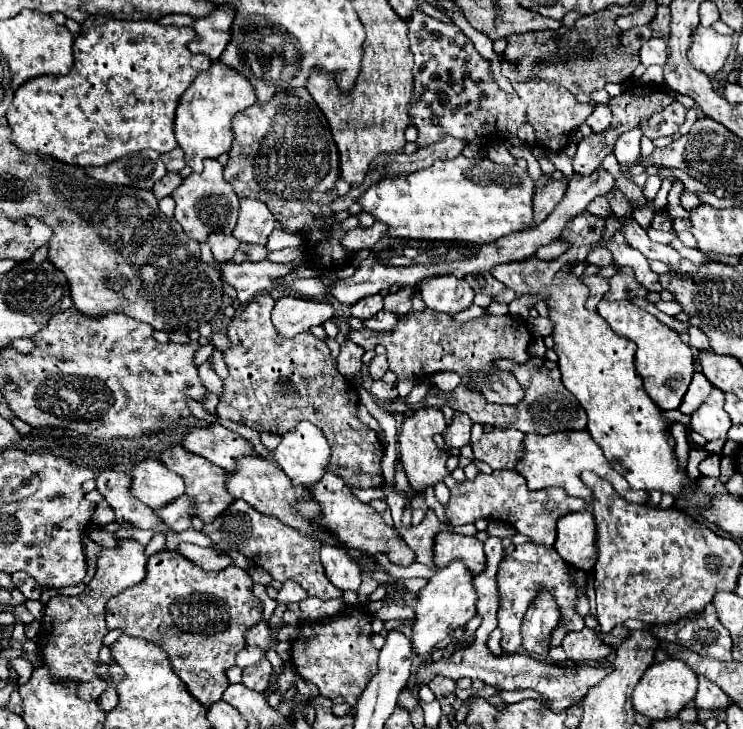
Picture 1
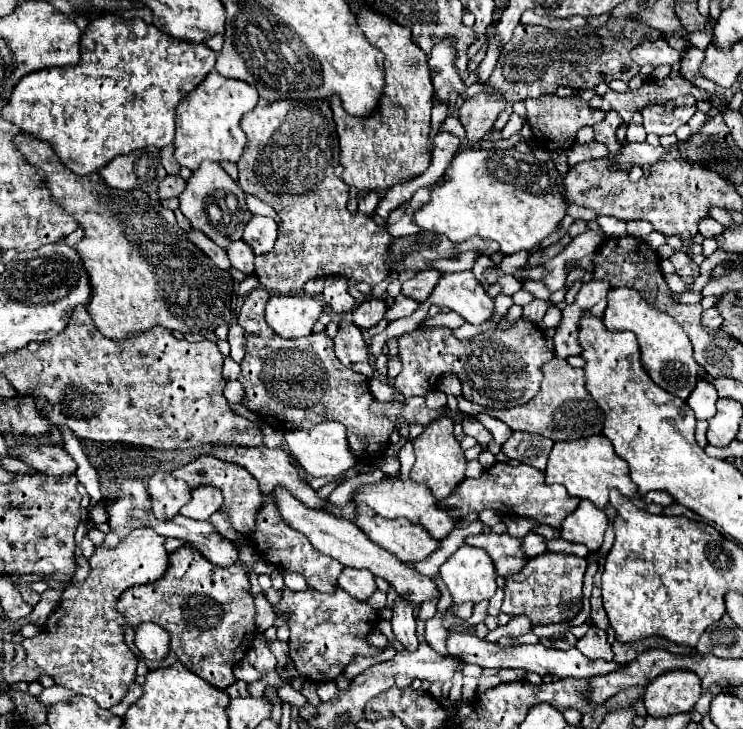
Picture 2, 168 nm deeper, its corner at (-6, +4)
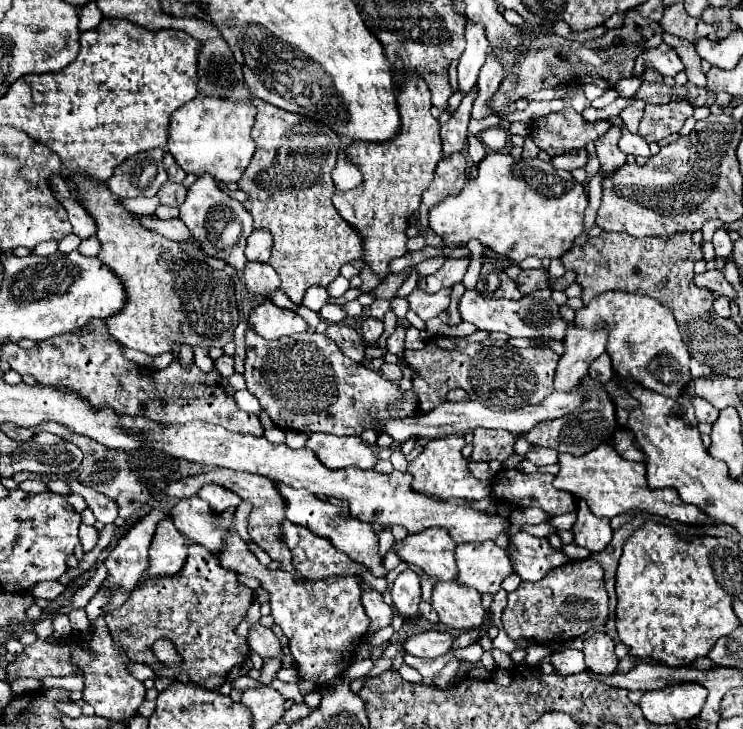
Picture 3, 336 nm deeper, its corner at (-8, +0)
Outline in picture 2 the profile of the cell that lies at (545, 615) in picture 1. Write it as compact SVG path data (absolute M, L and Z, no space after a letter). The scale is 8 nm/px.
M544 551L528 559L520 573L506 577L506 597L502 603L502 611L522 611L534 625L562 623L568 619L568 615L576 615L580 611L584 571L586 559Z

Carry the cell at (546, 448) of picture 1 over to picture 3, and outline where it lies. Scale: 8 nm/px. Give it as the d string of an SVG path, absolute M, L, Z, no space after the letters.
M606 443L582 457L572 457L570 453L560 455L558 463L560 463L560 473L554 479L554 487L572 493L576 499L584 499L596 517L612 519L616 515L644 511L650 515L680 521L684 525L712 525L712 527L720 525L720 521L706 515L696 505L684 503L676 489L672 489L672 487L650 489L648 481L646 481L646 467L642 463L632 463L632 461L622 459Z

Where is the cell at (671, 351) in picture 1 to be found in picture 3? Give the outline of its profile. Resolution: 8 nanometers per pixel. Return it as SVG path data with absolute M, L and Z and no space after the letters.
M612 291L612 293L602 293L600 297L592 299L588 305L584 305L582 309L576 311L576 325L584 327L584 329L600 329L604 327L608 331L608 343L606 343L606 353L612 359L612 369L614 373L622 375L622 377L632 377L638 385L652 389L660 395L678 399L684 391L684 387L688 385L688 381L692 379L690 375L690 353L680 337L678 325L674 321L674 315L668 307L660 305L656 299L646 297L646 295L634 295L634 293L620 293L620 291Z

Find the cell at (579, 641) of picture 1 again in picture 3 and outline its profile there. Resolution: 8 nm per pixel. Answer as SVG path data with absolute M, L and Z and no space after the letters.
M596 633L584 641L584 657L590 671L600 675L612 675L618 667L614 655L614 641L606 633Z

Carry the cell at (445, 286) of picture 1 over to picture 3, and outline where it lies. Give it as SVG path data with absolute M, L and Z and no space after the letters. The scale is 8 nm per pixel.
M466 291L460 299L460 315L464 321L474 323L478 329L484 331L500 331L508 337L528 337L528 339L556 339L564 341L568 323L560 317L560 307L552 299L534 299L522 297L518 301L504 301L504 299L490 299L482 297L476 291Z

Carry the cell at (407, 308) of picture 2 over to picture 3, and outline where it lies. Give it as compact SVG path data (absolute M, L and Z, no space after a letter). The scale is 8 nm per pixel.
M446 287L446 289L440 289L436 293L426 293L422 289L414 289L410 295L408 295L408 301L410 301L410 309L420 317L420 319L430 319L430 317L438 317L442 311L448 309L450 305L450 293L452 289Z

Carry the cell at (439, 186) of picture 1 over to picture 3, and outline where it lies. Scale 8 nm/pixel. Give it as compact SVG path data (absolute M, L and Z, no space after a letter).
M490 153L478 167L478 177L468 181L460 195L446 197L438 205L430 209L430 227L438 237L452 245L468 243L470 239L478 239L482 245L490 247L502 257L508 257L516 263L524 261L530 255L540 259L560 259L580 235L598 236L602 231L597 225L586 229L584 211L588 207L588 193L582 183L578 183L568 171L552 169L550 163L540 159L514 159L508 153Z

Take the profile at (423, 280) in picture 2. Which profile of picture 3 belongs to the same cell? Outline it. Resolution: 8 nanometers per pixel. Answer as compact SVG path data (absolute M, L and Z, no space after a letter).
M464 257L464 259L446 259L444 265L434 275L422 277L418 287L422 287L428 293L436 293L436 289L442 289L442 287L452 287L454 283L462 281L468 265L470 265L468 257Z

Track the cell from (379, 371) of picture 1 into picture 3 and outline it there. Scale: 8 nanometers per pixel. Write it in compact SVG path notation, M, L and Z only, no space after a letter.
M384 363L382 365L382 371L380 371L386 379L390 379L390 381L394 381L394 383L398 383L400 379L402 379L402 369L398 367L398 365L392 365L392 363Z

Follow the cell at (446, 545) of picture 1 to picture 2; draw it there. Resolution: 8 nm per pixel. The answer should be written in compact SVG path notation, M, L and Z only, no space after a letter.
M478 533L466 537L466 545L474 545L484 549L498 571L498 575L508 577L510 573L518 573L522 565L528 561L528 557L520 549L522 539L512 539L510 535L496 535L496 533Z

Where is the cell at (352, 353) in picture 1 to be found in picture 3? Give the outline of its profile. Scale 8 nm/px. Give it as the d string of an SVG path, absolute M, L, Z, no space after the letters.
M330 323L326 327L326 337L330 337L338 347L340 351L350 357L352 361L360 363L364 359L364 349L366 349L366 341L358 335L356 329L348 327L348 325L342 325L342 323Z

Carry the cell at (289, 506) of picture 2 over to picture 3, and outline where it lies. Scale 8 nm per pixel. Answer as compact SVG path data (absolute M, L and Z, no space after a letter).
M456 581L434 585L432 607L438 611L440 621L452 629L478 629L484 623L480 593Z

